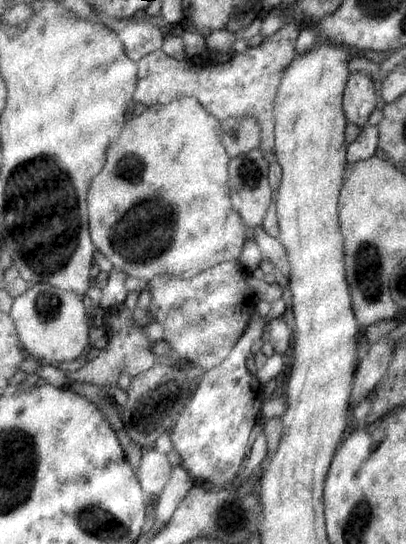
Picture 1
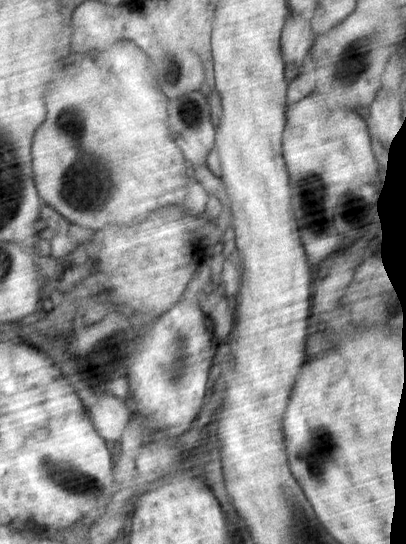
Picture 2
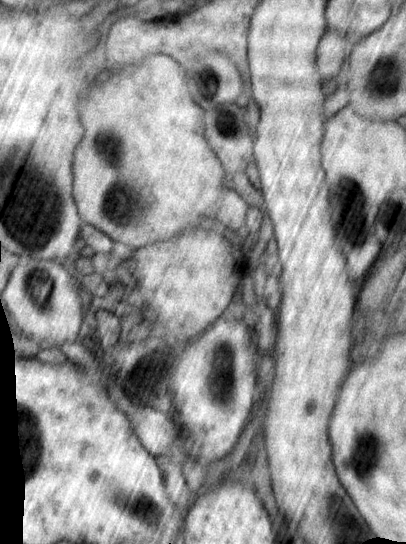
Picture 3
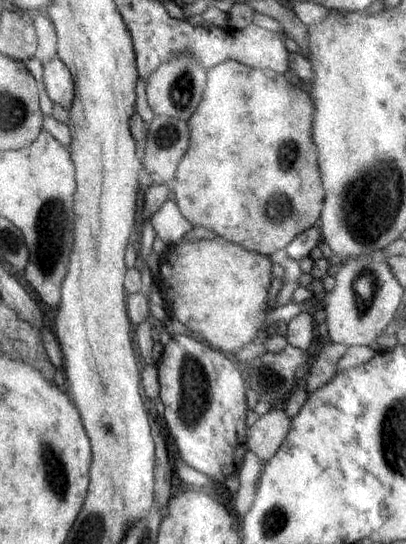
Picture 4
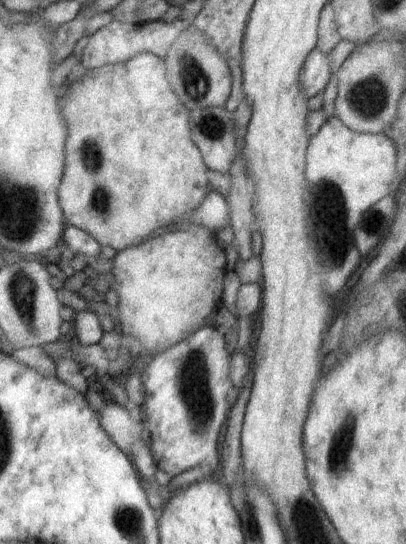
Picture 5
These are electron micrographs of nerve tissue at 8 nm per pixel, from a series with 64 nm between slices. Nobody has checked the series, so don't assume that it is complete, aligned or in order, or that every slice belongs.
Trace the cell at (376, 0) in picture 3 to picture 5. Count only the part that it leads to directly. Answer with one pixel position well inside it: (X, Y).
(352, 9)

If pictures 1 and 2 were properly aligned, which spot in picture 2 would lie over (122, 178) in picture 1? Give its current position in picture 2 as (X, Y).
(66, 128)

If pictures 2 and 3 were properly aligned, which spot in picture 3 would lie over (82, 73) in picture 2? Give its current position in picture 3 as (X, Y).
(120, 90)

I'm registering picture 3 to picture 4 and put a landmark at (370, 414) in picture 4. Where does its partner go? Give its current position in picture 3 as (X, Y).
(44, 417)

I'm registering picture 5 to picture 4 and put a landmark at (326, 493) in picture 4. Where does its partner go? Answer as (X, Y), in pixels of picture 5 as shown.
(71, 491)

